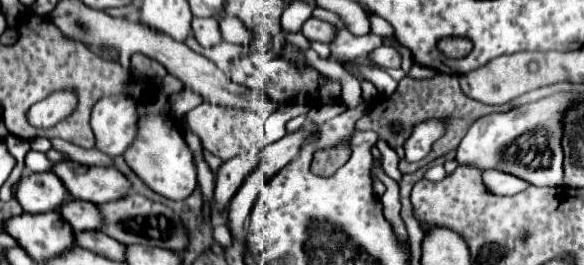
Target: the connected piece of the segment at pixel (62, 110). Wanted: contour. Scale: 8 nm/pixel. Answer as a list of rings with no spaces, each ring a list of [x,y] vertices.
[[[55,93],[29,109],[29,119],[65,119],[77,105],[75,93]]]

